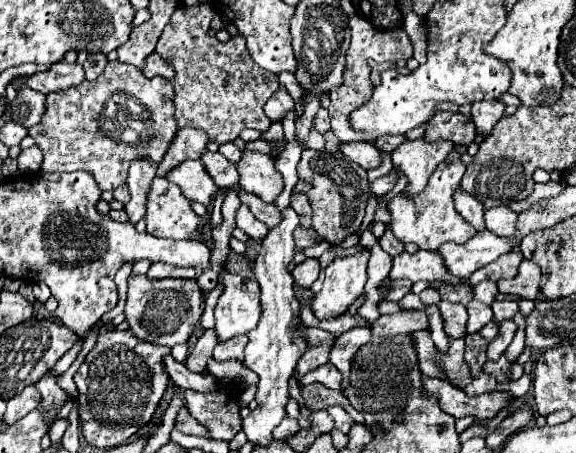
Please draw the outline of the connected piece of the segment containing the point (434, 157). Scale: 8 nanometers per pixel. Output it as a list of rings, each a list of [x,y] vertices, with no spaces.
[[[424,137],[416,141],[402,143],[398,149],[392,151],[394,171],[402,171],[408,177],[406,193],[416,195],[420,193],[432,171],[440,161],[446,159],[446,155],[454,149],[454,143],[448,143],[446,139],[438,139],[438,143],[432,143]]]

